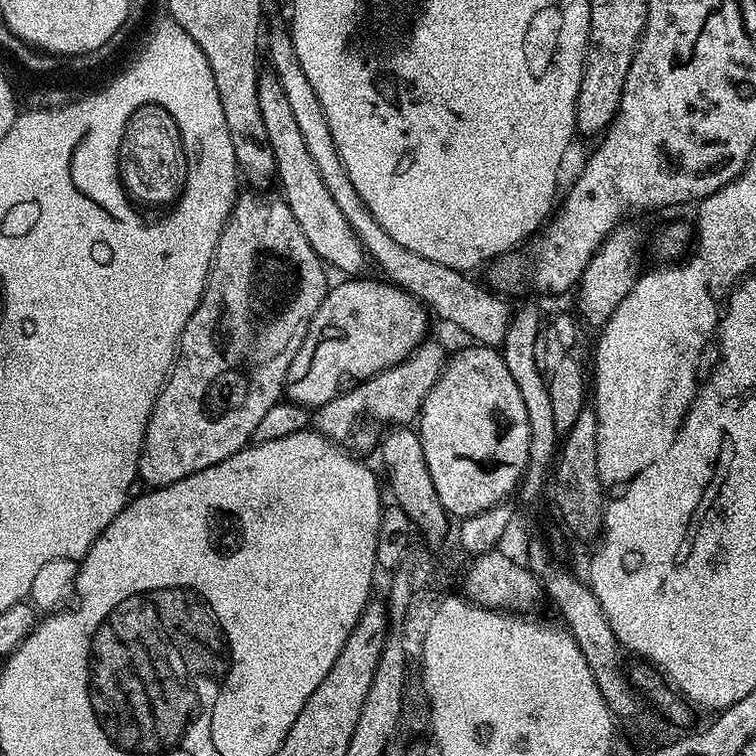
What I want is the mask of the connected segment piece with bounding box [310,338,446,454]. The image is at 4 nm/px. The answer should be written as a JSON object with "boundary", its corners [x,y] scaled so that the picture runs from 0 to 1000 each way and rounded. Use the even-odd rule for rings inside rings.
{"boundary":[[[561,448],[554,460],[526,479],[526,484],[516,484],[509,492],[475,504],[451,524],[417,541],[410,550],[411,565],[467,601],[496,599],[505,581],[503,556],[508,563],[544,562],[554,552],[563,521],[569,521],[574,505],[579,505],[590,480],[590,464],[579,451],[571,448]],[[492,545],[503,545],[503,556]]]}

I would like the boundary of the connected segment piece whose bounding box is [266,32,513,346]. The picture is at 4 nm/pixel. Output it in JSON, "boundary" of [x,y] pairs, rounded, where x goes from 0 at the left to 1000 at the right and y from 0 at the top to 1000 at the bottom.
{"boundary":[[[385,42],[380,48],[352,48],[352,61],[354,61],[354,79],[360,83],[356,85],[358,94],[364,95],[366,103],[373,108],[373,119],[378,119],[384,146],[389,146],[389,157],[393,159],[399,184],[405,188],[405,194],[415,209],[415,220],[421,220],[421,230],[426,230],[426,241],[431,241],[431,251],[437,251],[437,257],[442,261],[442,269],[447,271],[447,278],[452,278],[458,294],[463,294],[463,304],[468,304],[468,310],[479,320],[485,343],[491,348],[493,344],[503,353],[504,361],[501,360],[501,364],[512,374],[524,376],[532,384],[541,386],[544,392],[556,396],[556,401],[566,409],[573,419],[583,418],[585,422],[594,423],[601,433],[610,434],[616,443],[631,444],[635,448],[631,451],[636,456],[665,456],[679,414],[679,409],[672,407],[671,399],[667,398],[671,396],[665,390],[657,389],[649,380],[642,378],[639,381],[632,372],[623,370],[626,368],[623,364],[601,357],[595,352],[585,352],[585,347],[569,347],[569,341],[558,341],[558,336],[548,336],[548,331],[537,331],[537,325],[532,325],[532,320],[521,320],[521,315],[516,315],[516,310],[511,310],[511,304],[505,304],[500,288],[495,288],[495,283],[489,283],[489,278],[479,267],[474,251],[468,251],[468,241],[463,241],[463,230],[447,204],[442,177],[434,165],[434,149],[426,146],[423,124],[413,111],[410,97],[402,91],[401,78],[392,70]]]}

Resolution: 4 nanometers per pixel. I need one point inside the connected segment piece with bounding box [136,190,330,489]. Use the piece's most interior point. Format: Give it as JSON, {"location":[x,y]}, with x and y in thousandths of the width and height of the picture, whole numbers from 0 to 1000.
{"location":[351,376]}

